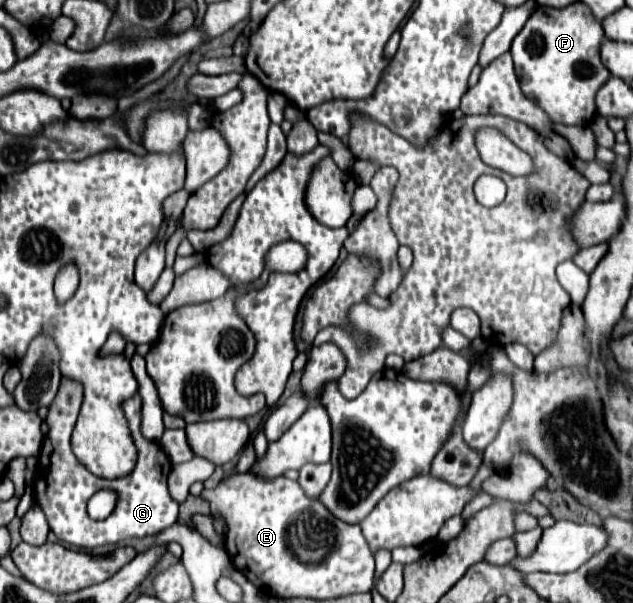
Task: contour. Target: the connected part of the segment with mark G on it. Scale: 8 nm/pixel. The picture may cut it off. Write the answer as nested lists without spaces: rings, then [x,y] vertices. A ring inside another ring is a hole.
[[[63,376],[57,396],[49,404],[49,412],[43,420],[49,426],[49,432],[43,440],[43,448],[39,454],[39,464],[33,474],[31,488],[33,488],[35,504],[41,506],[51,532],[67,544],[75,544],[79,548],[95,548],[105,544],[117,544],[127,538],[153,536],[173,526],[177,522],[179,504],[169,496],[169,490],[167,490],[167,476],[171,472],[171,462],[165,456],[159,442],[151,442],[141,434],[141,406],[143,406],[141,396],[135,394],[123,404],[125,416],[129,420],[133,438],[139,448],[139,460],[135,470],[129,476],[115,478],[115,480],[93,476],[71,452],[71,444],[69,444],[71,430],[76,424],[82,397],[83,386],[77,380]],[[103,488],[117,492],[117,504],[105,520],[93,520],[87,514],[87,500],[97,490],[103,490]]]

